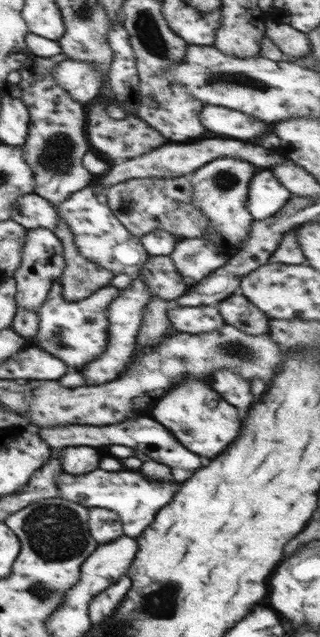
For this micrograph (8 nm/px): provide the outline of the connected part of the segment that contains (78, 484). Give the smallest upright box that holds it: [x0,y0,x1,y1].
[56,469,179,539]

